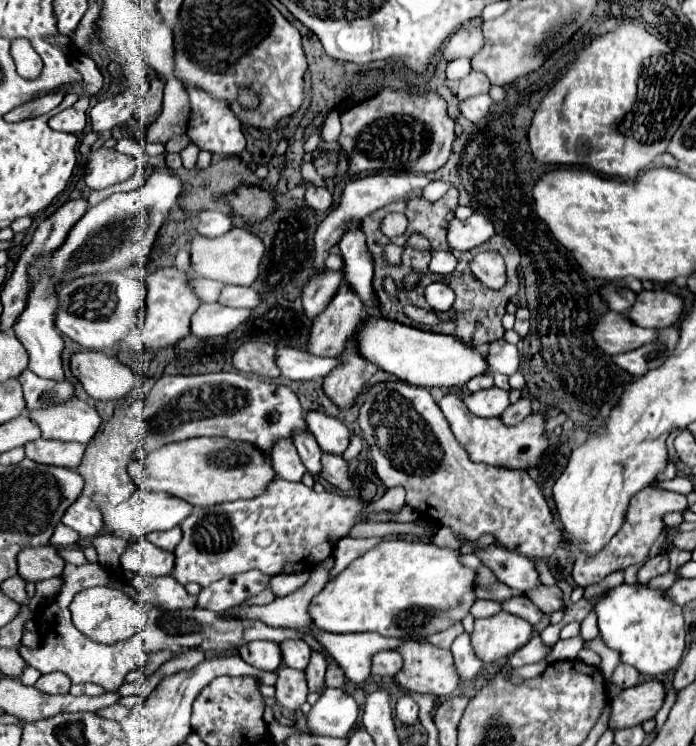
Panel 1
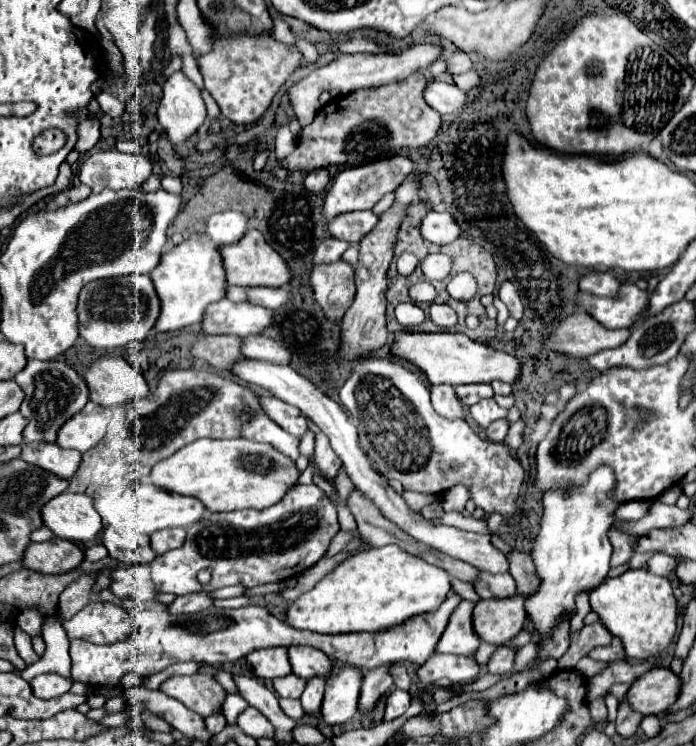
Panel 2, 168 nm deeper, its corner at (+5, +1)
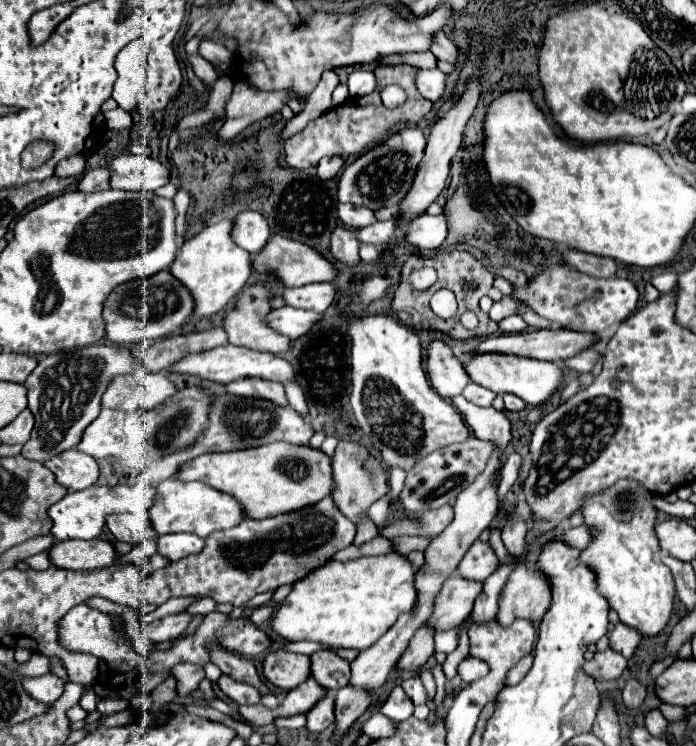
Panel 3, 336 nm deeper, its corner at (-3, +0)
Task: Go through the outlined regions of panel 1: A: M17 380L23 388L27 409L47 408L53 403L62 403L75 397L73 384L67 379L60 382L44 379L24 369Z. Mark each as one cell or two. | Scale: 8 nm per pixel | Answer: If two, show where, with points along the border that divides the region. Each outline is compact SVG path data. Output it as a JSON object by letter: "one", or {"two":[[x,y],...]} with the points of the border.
{"A":"one"}

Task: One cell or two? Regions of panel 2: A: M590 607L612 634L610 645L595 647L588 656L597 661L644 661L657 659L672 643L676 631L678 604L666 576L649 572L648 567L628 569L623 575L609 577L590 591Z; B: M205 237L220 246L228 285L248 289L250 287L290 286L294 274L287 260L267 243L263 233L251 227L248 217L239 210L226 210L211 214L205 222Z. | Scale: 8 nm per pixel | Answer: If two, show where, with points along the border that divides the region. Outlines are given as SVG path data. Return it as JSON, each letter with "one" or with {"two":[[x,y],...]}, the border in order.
{"A":{"two":[[612,636],[615,635],[620,639],[628,659]]},"B":{"two":[[249,225],[243,236],[236,242],[220,246]]}}

